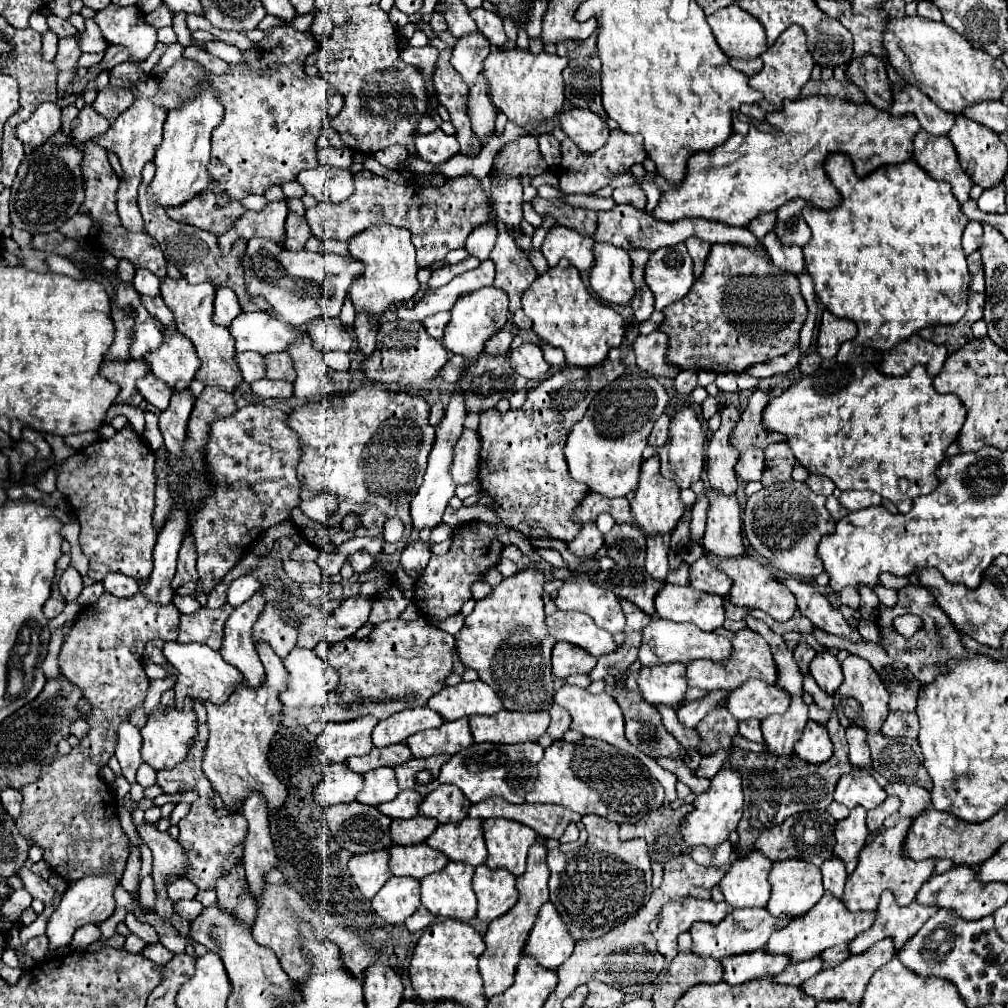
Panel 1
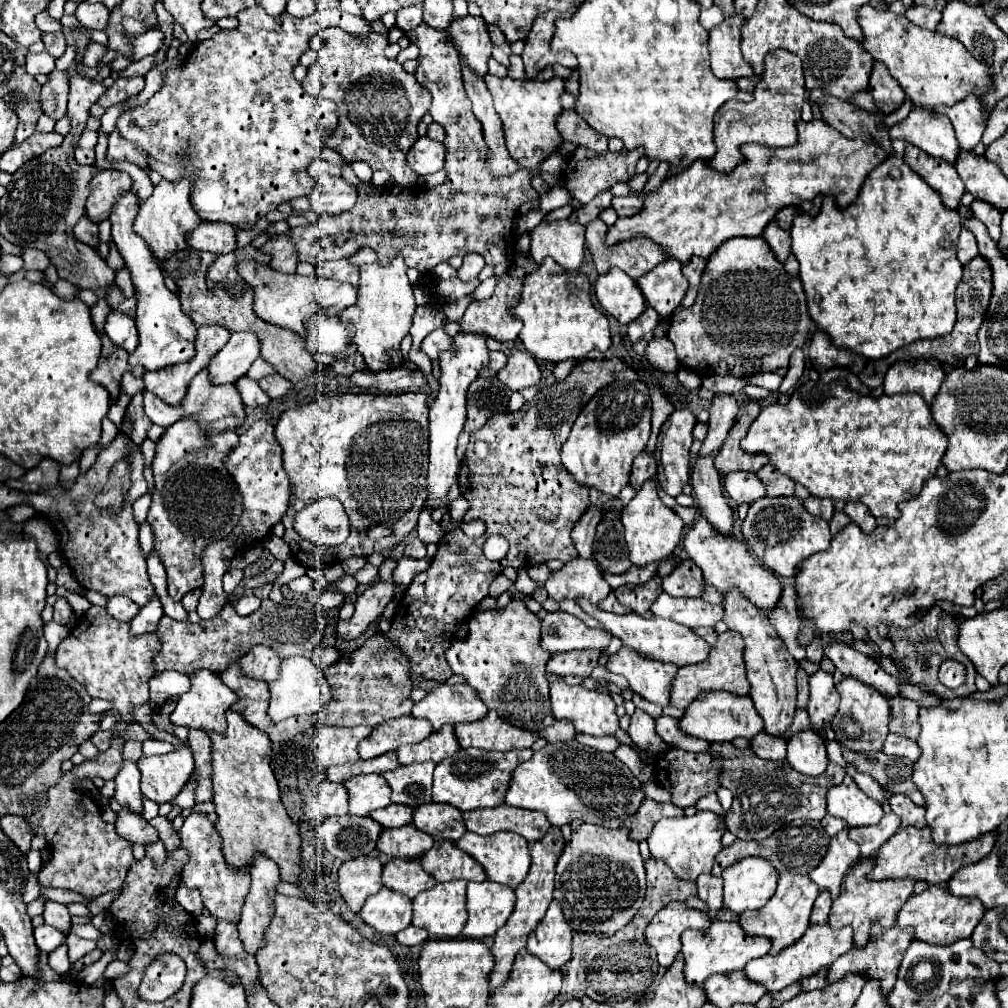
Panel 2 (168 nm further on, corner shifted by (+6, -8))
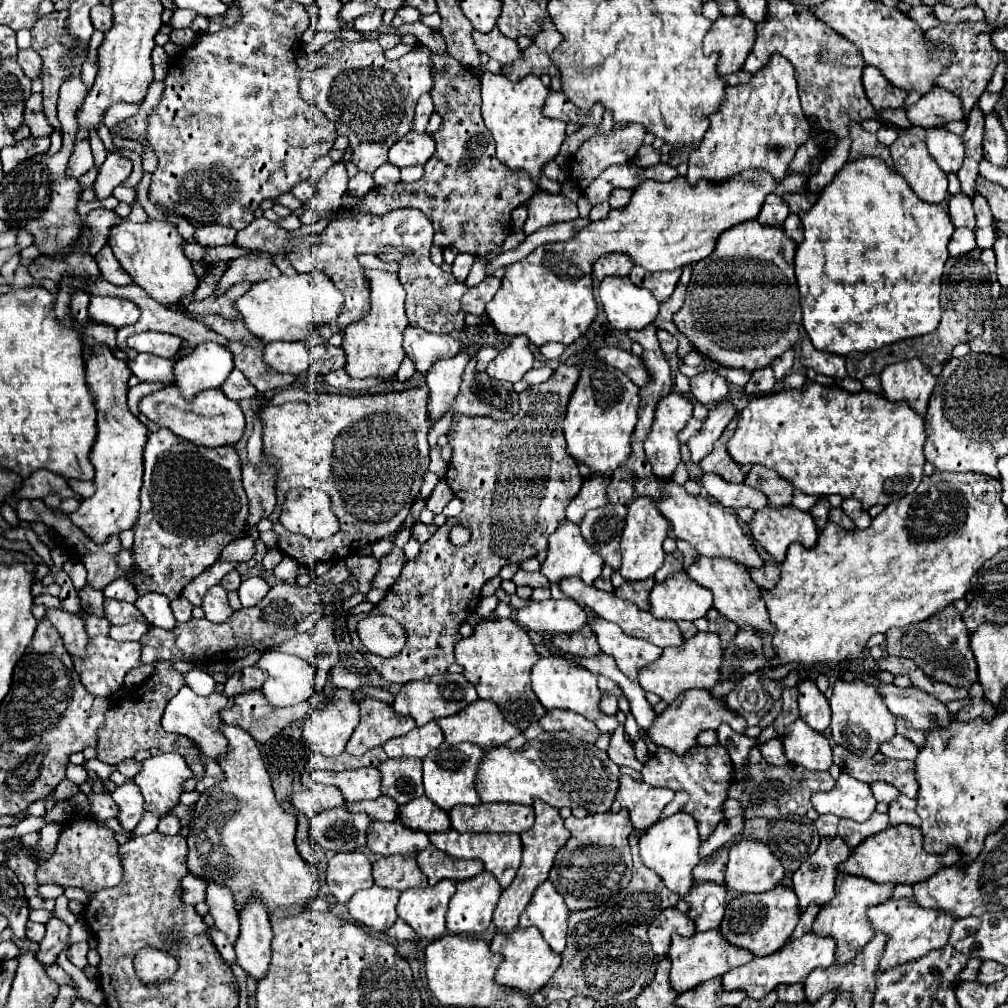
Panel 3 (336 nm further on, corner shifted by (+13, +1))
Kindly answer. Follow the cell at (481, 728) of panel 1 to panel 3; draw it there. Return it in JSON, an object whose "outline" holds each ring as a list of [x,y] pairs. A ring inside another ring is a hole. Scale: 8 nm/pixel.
{"outline":[[[475,700],[461,712],[437,720],[437,724],[443,730],[447,744],[471,742],[481,748],[493,748],[519,734],[491,700]]]}

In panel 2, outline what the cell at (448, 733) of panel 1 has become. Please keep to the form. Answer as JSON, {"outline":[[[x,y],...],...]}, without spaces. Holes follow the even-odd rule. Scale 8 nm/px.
{"outline":[[[444,725],[442,729],[434,731],[430,737],[426,737],[420,743],[402,745],[396,753],[402,765],[410,765],[410,763],[420,763],[428,759],[434,763],[440,763],[442,759],[452,757],[458,751],[460,751],[460,745],[456,741],[454,725]]]}

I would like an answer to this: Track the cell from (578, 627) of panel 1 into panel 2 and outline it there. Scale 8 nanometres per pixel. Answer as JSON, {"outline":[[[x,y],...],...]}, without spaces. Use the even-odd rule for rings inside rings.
{"outline":[[[556,611],[548,613],[542,619],[542,647],[550,653],[564,653],[574,649],[606,649],[610,643],[610,635],[596,627],[586,627],[578,617]]]}

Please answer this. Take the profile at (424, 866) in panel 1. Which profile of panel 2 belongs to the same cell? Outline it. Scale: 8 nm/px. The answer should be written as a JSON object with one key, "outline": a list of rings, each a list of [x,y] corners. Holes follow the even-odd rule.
{"outline":[[[392,859],[384,865],[382,871],[382,883],[398,893],[408,895],[410,899],[416,897],[420,891],[432,889],[436,881],[432,881],[432,875],[424,871],[420,861],[404,861],[404,859]]]}

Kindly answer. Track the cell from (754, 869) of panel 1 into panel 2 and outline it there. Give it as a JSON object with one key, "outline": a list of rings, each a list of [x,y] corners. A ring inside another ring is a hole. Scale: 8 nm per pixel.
{"outline":[[[744,857],[736,865],[730,865],[728,869],[724,869],[722,879],[724,879],[724,905],[732,913],[740,915],[744,911],[756,911],[768,903],[768,899],[776,891],[778,871],[772,867],[770,861],[762,857]]]}

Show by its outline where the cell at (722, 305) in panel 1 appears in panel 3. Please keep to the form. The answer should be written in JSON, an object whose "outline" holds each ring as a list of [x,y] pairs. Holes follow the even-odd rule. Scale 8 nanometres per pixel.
{"outline":[[[757,220],[729,228],[729,232],[719,236],[713,256],[697,262],[693,268],[701,274],[701,282],[697,282],[695,274],[683,308],[673,316],[677,328],[691,340],[697,352],[721,366],[755,372],[769,366],[797,342],[801,308],[793,272],[795,246],[783,226],[769,228]],[[745,270],[787,270],[787,282],[777,286],[749,284],[741,280]]]}

